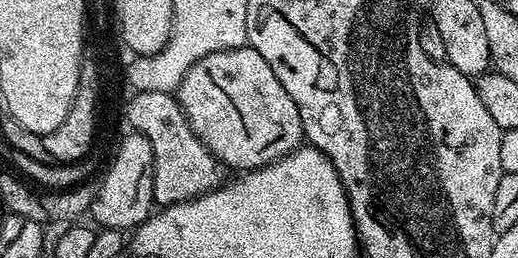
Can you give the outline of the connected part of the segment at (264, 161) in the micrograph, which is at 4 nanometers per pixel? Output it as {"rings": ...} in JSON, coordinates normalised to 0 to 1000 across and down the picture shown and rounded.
{"rings":[[[483,171],[434,202],[411,202],[349,310],[342,376],[373,512],[413,612],[454,667],[498,659],[575,581],[587,547],[585,469],[566,372],[542,341],[542,310],[519,264],[512,217]]]}

